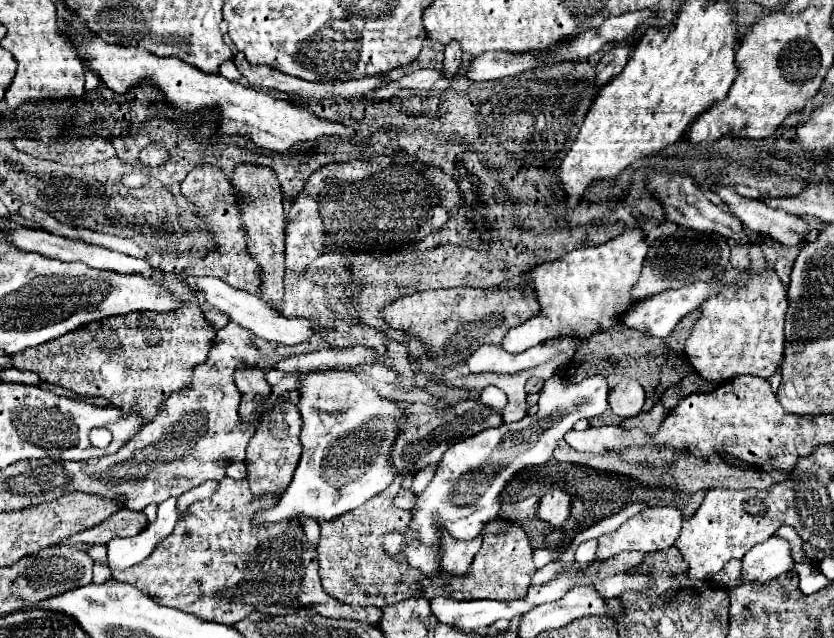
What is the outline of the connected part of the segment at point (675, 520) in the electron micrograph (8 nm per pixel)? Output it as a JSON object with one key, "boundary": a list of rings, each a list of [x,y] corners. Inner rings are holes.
{"boundary":[[[648,507],[644,511],[640,511],[638,515],[634,515],[632,519],[628,519],[626,523],[620,525],[618,531],[602,535],[598,539],[598,551],[596,557],[598,559],[610,559],[614,555],[618,555],[620,551],[660,551],[660,549],[668,549],[674,545],[676,537],[680,535],[680,525],[682,525],[682,515],[676,507]]]}

